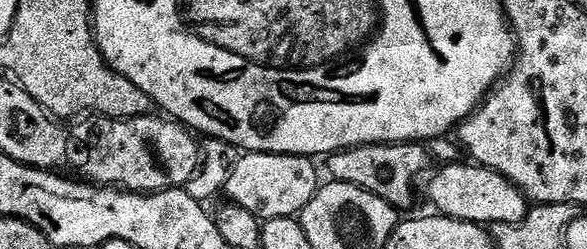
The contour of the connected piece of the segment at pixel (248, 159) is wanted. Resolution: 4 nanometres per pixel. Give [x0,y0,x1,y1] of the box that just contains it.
[224,153,320,221]

